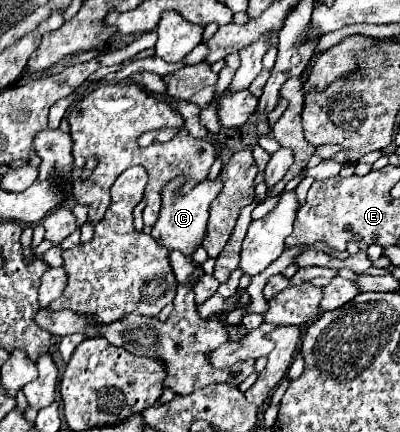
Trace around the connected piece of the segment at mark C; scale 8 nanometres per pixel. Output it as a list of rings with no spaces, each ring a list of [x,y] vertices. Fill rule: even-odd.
[[[175,178],[163,188],[163,206],[161,206],[161,212],[159,212],[159,220],[153,224],[151,236],[157,240],[157,244],[163,244],[167,250],[179,250],[187,258],[191,258],[195,248],[203,242],[205,224],[207,224],[207,218],[209,218],[209,204],[219,196],[223,184],[221,184],[219,178],[213,180],[213,182],[203,180],[189,194],[177,196],[177,190],[181,188],[181,184],[183,184],[183,178]]]

